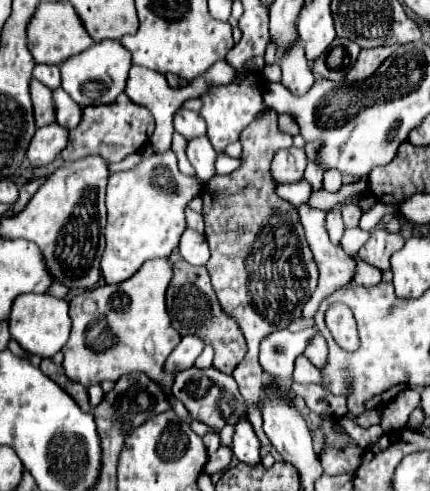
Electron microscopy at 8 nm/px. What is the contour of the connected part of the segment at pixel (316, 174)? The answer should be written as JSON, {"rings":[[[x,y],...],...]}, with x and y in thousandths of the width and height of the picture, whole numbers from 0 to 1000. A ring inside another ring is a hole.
{"rings":[[[726,291],[721,299],[712,299],[716,340],[707,348],[707,365],[726,377],[726,389],[744,389],[749,385],[749,352],[753,348],[740,348],[740,340],[730,340],[730,308],[740,308],[740,291]]]}

